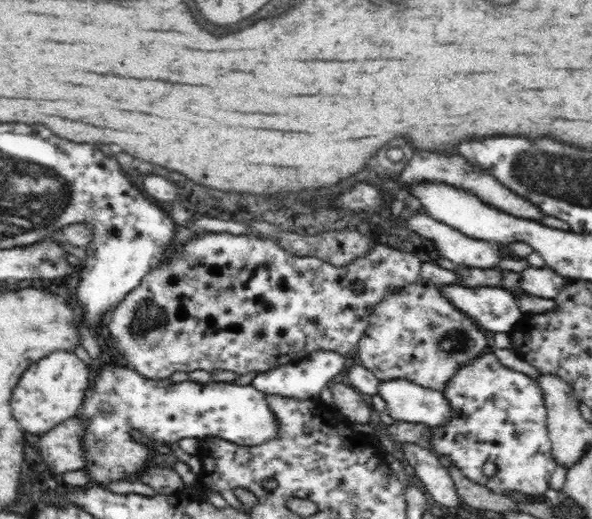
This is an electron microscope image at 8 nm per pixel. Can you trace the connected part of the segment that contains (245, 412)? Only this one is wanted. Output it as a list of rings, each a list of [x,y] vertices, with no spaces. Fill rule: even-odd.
[[[103,362],[103,368],[99,368],[99,374],[95,371],[95,382],[86,390],[83,408],[79,410],[81,421],[85,419],[87,430],[83,432],[83,449],[85,449],[85,466],[83,470],[90,476],[93,485],[107,486],[111,482],[135,481],[141,472],[153,465],[156,450],[145,447],[143,443],[135,441],[131,437],[131,430],[138,430],[145,436],[154,440],[157,444],[178,442],[181,438],[215,437],[241,446],[257,446],[263,444],[279,432],[279,423],[275,421],[275,415],[271,413],[267,405],[267,397],[264,392],[257,390],[252,384],[241,386],[237,383],[215,382],[208,383],[191,382],[189,380],[180,383],[169,383],[169,378],[154,380],[145,378],[137,371],[119,367],[113,362]]]

